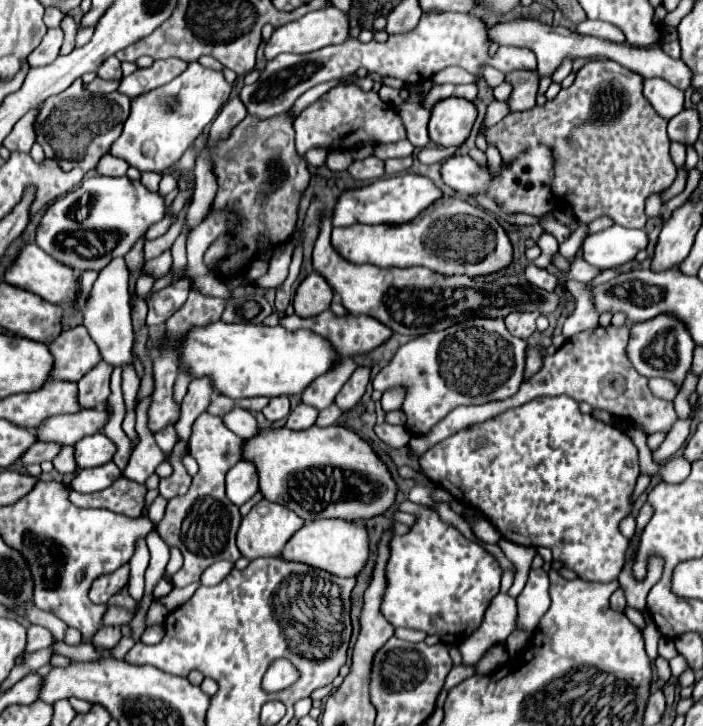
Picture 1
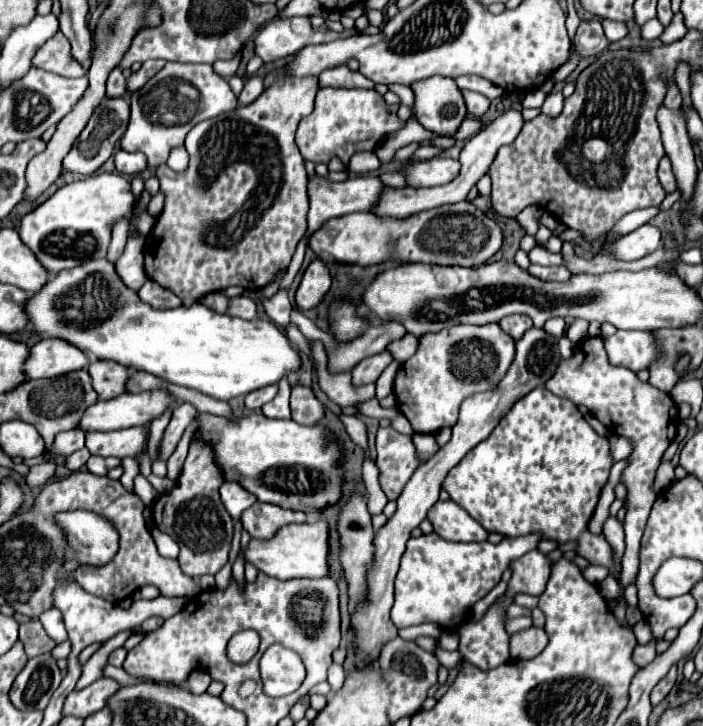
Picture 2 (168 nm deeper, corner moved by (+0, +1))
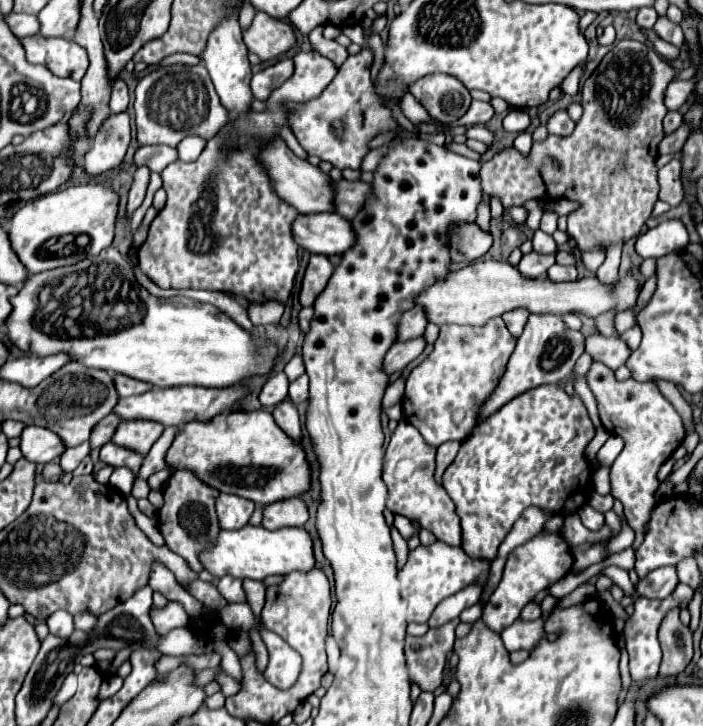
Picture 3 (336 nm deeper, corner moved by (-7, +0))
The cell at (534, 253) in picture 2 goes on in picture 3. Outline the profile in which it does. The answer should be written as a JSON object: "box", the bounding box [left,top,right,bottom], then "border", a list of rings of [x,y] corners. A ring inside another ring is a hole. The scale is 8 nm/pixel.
{"box":[519,252,555,278],"border":[[[529,252],[521,258],[519,262],[519,270],[521,274],[529,276],[529,278],[545,278],[547,270],[555,264],[555,256],[551,254],[539,254],[539,252]]]}

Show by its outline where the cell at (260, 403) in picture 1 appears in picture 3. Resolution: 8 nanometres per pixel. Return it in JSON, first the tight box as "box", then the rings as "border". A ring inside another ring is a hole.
{"box":[259,372,289,408],"border":[[[283,372],[271,376],[263,390],[259,392],[259,402],[261,406],[269,408],[269,406],[277,406],[279,402],[283,402],[287,398],[287,388],[289,388],[289,382],[287,382],[287,376]]]}

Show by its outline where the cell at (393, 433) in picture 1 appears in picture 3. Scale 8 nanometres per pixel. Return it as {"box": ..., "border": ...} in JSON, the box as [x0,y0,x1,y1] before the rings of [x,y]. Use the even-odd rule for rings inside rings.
{"box":[383,420,461,546],"border":[[[405,420],[399,422],[395,432],[391,434],[389,446],[383,456],[383,482],[387,484],[389,490],[387,508],[391,512],[407,516],[409,520],[417,520],[421,528],[431,530],[437,536],[437,540],[447,542],[451,546],[461,546],[461,524],[455,512],[455,504],[447,496],[445,488],[439,486],[433,478],[435,454],[437,450],[425,444],[423,436],[411,424],[407,424]]]}

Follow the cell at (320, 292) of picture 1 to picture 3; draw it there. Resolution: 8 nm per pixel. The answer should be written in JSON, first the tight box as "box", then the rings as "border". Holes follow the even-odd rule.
{"box":[299,254,333,306],"border":[[[317,254],[311,256],[303,278],[303,288],[299,294],[299,300],[303,306],[313,306],[319,292],[323,292],[323,288],[327,286],[331,274],[333,274],[333,264],[329,262],[327,256],[317,256]]]}

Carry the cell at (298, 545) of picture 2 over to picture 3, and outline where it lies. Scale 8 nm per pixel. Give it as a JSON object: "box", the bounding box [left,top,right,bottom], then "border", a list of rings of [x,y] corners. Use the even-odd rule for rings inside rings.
{"box":[201,526,315,580],"border":[[[243,526],[239,530],[223,530],[217,544],[201,554],[205,570],[221,578],[231,574],[235,578],[263,580],[267,576],[283,576],[289,572],[309,572],[315,568],[313,538],[305,528],[287,526],[279,530],[265,530],[263,526]]]}

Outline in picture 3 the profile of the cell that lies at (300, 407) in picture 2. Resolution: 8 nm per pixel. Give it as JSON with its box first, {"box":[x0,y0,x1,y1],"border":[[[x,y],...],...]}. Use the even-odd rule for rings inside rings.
{"box":[289,374,309,404],"border":[[[303,374],[289,386],[289,398],[293,404],[303,404],[307,402],[307,396],[309,396],[309,378],[307,374]]]}

